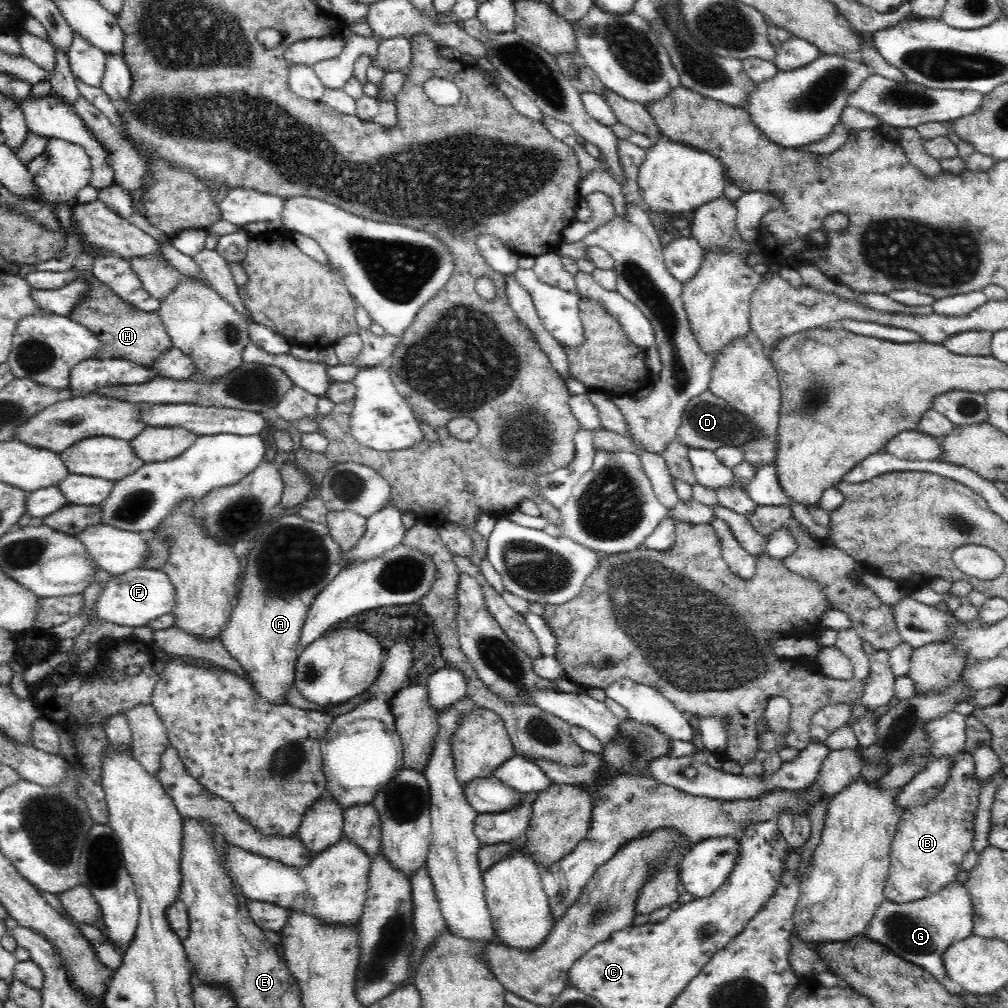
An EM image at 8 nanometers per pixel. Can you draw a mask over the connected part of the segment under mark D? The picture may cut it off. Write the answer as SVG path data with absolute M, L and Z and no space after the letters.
M710 389L690 398L678 429L677 437L689 448L701 448L710 451L715 451L721 446L732 446L743 450L746 443L760 440L760 434L762 434L758 433L758 429L753 426L745 414L738 412L725 400L712 394Z

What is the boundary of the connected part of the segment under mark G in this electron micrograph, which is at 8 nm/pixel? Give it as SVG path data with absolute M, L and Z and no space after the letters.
M954 881L939 893L914 902L898 904L888 899L881 902L876 914L868 923L864 935L868 937L868 941L886 947L890 953L921 966L948 992L961 994L963 991L960 986L946 977L942 954L955 942L972 935L973 917L972 901L966 887Z

